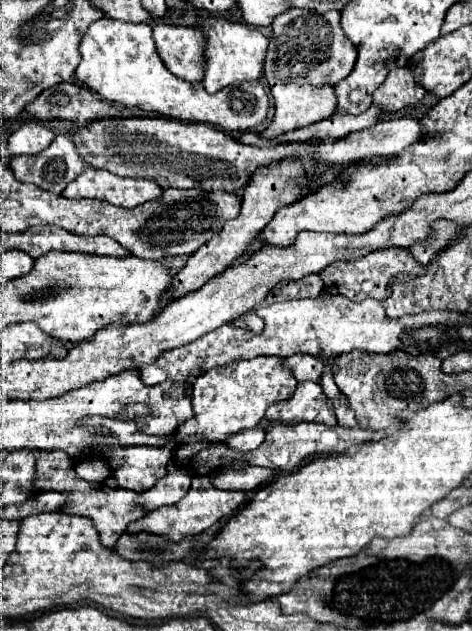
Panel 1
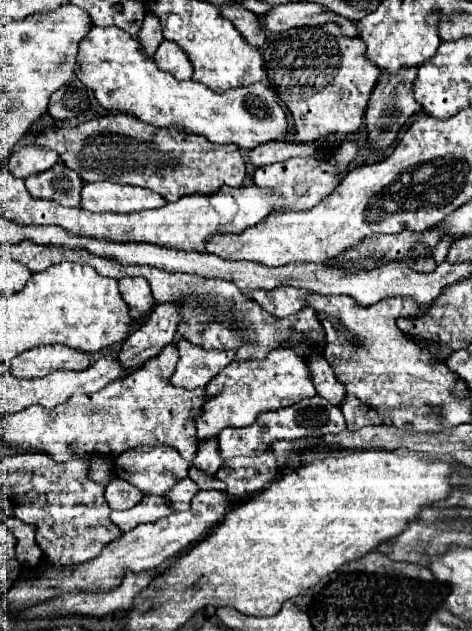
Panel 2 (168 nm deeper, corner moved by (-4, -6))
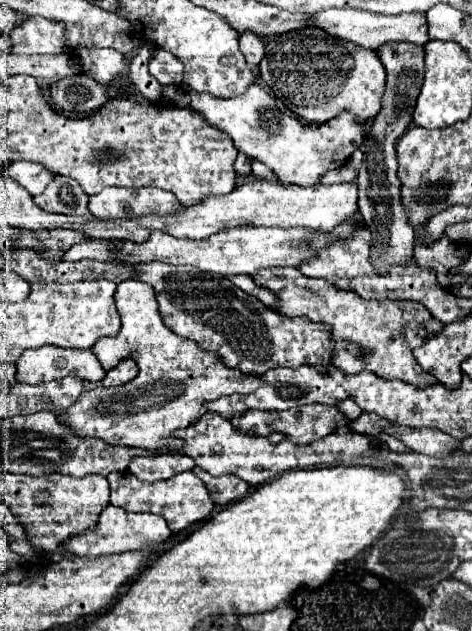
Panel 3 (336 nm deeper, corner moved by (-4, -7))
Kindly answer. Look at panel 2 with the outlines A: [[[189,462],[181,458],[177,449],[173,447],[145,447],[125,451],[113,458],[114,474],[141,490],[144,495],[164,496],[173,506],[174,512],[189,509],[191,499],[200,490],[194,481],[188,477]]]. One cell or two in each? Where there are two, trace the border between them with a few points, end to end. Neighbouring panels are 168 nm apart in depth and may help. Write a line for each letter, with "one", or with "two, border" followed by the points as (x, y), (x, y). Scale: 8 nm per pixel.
A: two, border (187, 476), (179, 478), (164, 493), (164, 496)

